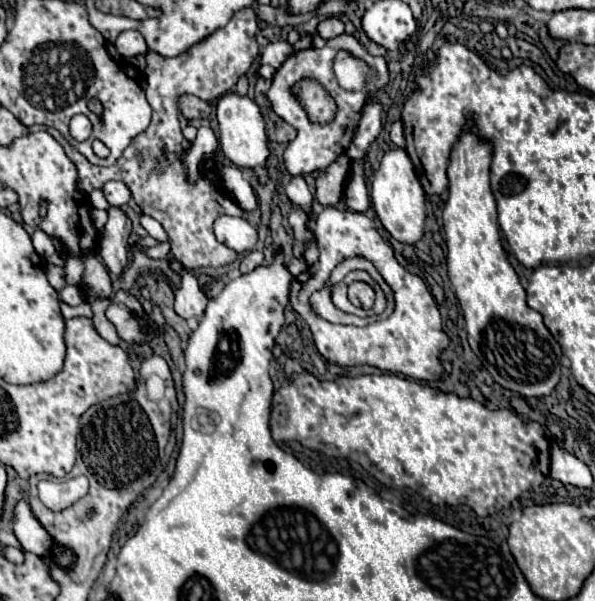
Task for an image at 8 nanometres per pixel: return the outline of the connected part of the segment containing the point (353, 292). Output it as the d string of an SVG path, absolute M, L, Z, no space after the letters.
M352 283L348 287L348 299L356 305L356 307L362 307L362 309L370 309L374 305L374 291L372 287L364 285L364 283Z

